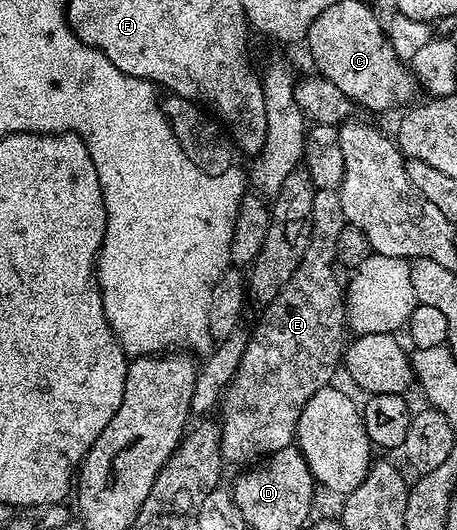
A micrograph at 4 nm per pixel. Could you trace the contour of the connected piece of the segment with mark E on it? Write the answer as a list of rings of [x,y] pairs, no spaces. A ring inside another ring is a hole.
[[[332,224],[327,229],[319,229],[319,237],[311,237],[297,271],[291,273],[282,291],[262,310],[263,319],[250,334],[247,350],[239,360],[239,368],[221,398],[223,421],[219,430],[219,456],[224,462],[246,466],[288,448],[296,440],[295,428],[305,403],[309,403],[317,391],[328,388],[334,382],[331,380],[335,377],[335,368],[340,368],[349,341],[345,289],[341,281],[339,285],[339,277],[335,274],[336,232],[336,226]]]

